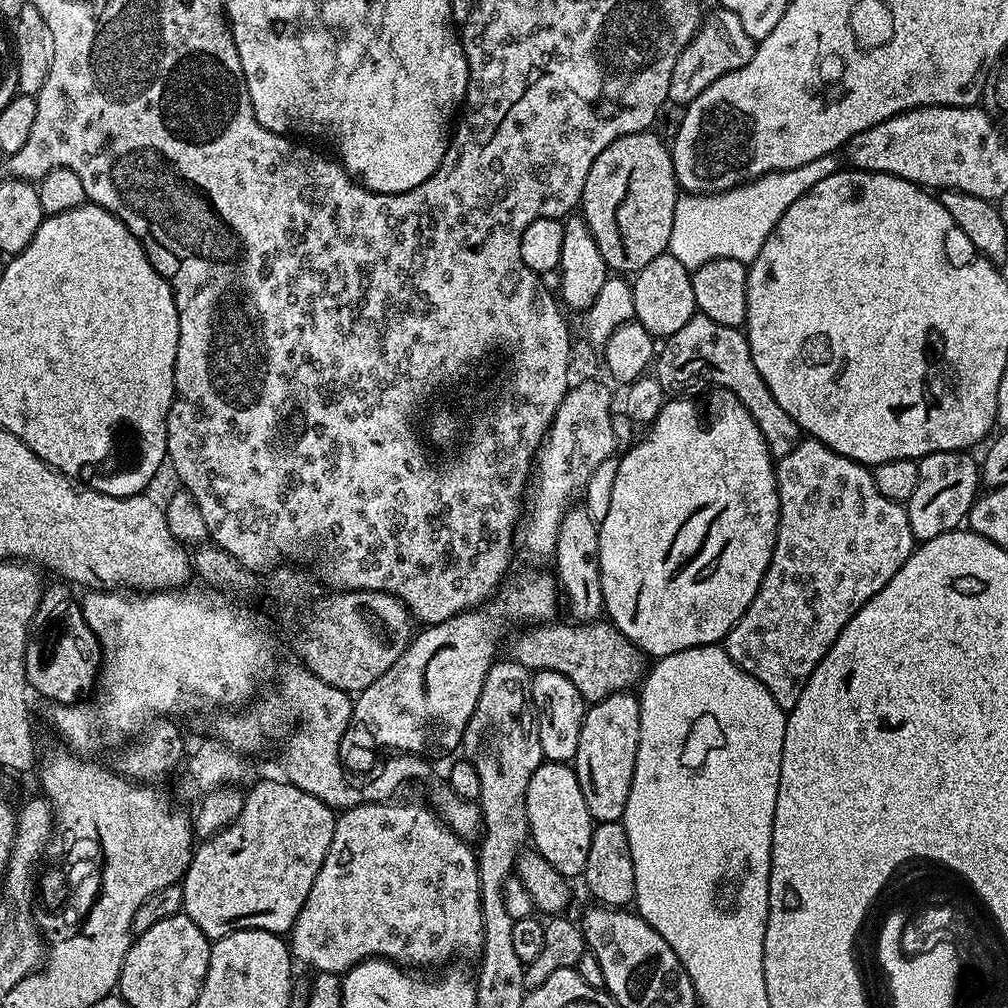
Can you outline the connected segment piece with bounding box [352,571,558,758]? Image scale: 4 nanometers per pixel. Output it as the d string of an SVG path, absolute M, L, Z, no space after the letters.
M551 571L532 572L521 580L516 580L504 596L497 595L487 606L477 606L471 610L459 612L457 616L449 616L441 624L429 624L417 631L408 644L408 649L400 655L398 662L378 678L378 682L370 682L366 690L362 690L352 705L352 724L360 727L368 735L368 740L376 748L392 748L396 754L411 754L432 758L435 752L452 752L461 747L464 731L470 722L470 714L474 714L474 706L478 706L478 694L482 694L482 682L486 682L486 674L497 659L496 639L507 620L523 625L525 622L548 622L556 612L556 596L558 600L558 581Z

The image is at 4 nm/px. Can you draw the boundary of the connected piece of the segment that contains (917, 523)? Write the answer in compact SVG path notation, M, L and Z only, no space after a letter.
M971 451L935 452L918 461L918 486L907 502L910 530L917 541L955 532L967 521L968 512L982 488L981 465Z

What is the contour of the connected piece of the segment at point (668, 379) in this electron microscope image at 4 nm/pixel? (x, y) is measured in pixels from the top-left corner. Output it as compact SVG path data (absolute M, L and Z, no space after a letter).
M697 314L682 326L682 330L678 330L678 334L667 337L663 344L664 349L659 349L654 360L654 379L661 384L665 394L695 393L701 380L708 384L704 386L734 394L734 398L750 410L750 418L758 422L758 430L762 430L762 438L773 458L790 454L790 450L800 444L800 427L786 410L782 410L782 406L778 406L774 394L770 394L770 386L762 382L758 366L754 366L754 358L750 358L748 337L740 328L718 326L718 322Z

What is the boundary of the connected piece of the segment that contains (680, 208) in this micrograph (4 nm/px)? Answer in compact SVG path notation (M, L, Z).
M835 155L814 158L814 162L806 162L806 166L771 172L725 192L711 192L708 196L681 195L674 206L674 230L670 230L668 251L689 270L714 262L716 258L734 258L743 264L751 264L774 226L778 226L778 218L782 218L806 190L818 186L822 178L830 178L830 174L838 171L836 159Z

